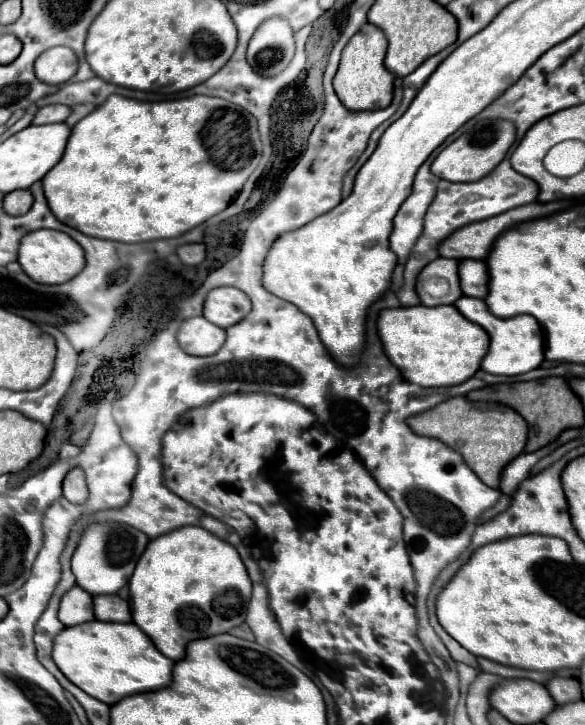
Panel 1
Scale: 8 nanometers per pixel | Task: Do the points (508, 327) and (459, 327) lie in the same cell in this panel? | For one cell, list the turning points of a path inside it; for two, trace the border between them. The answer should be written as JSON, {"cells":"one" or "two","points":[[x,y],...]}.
{"cells":"two","points":[[454,305],[459,312],[463,313],[467,320],[479,324],[490,338],[489,351],[481,362],[481,369]]}

